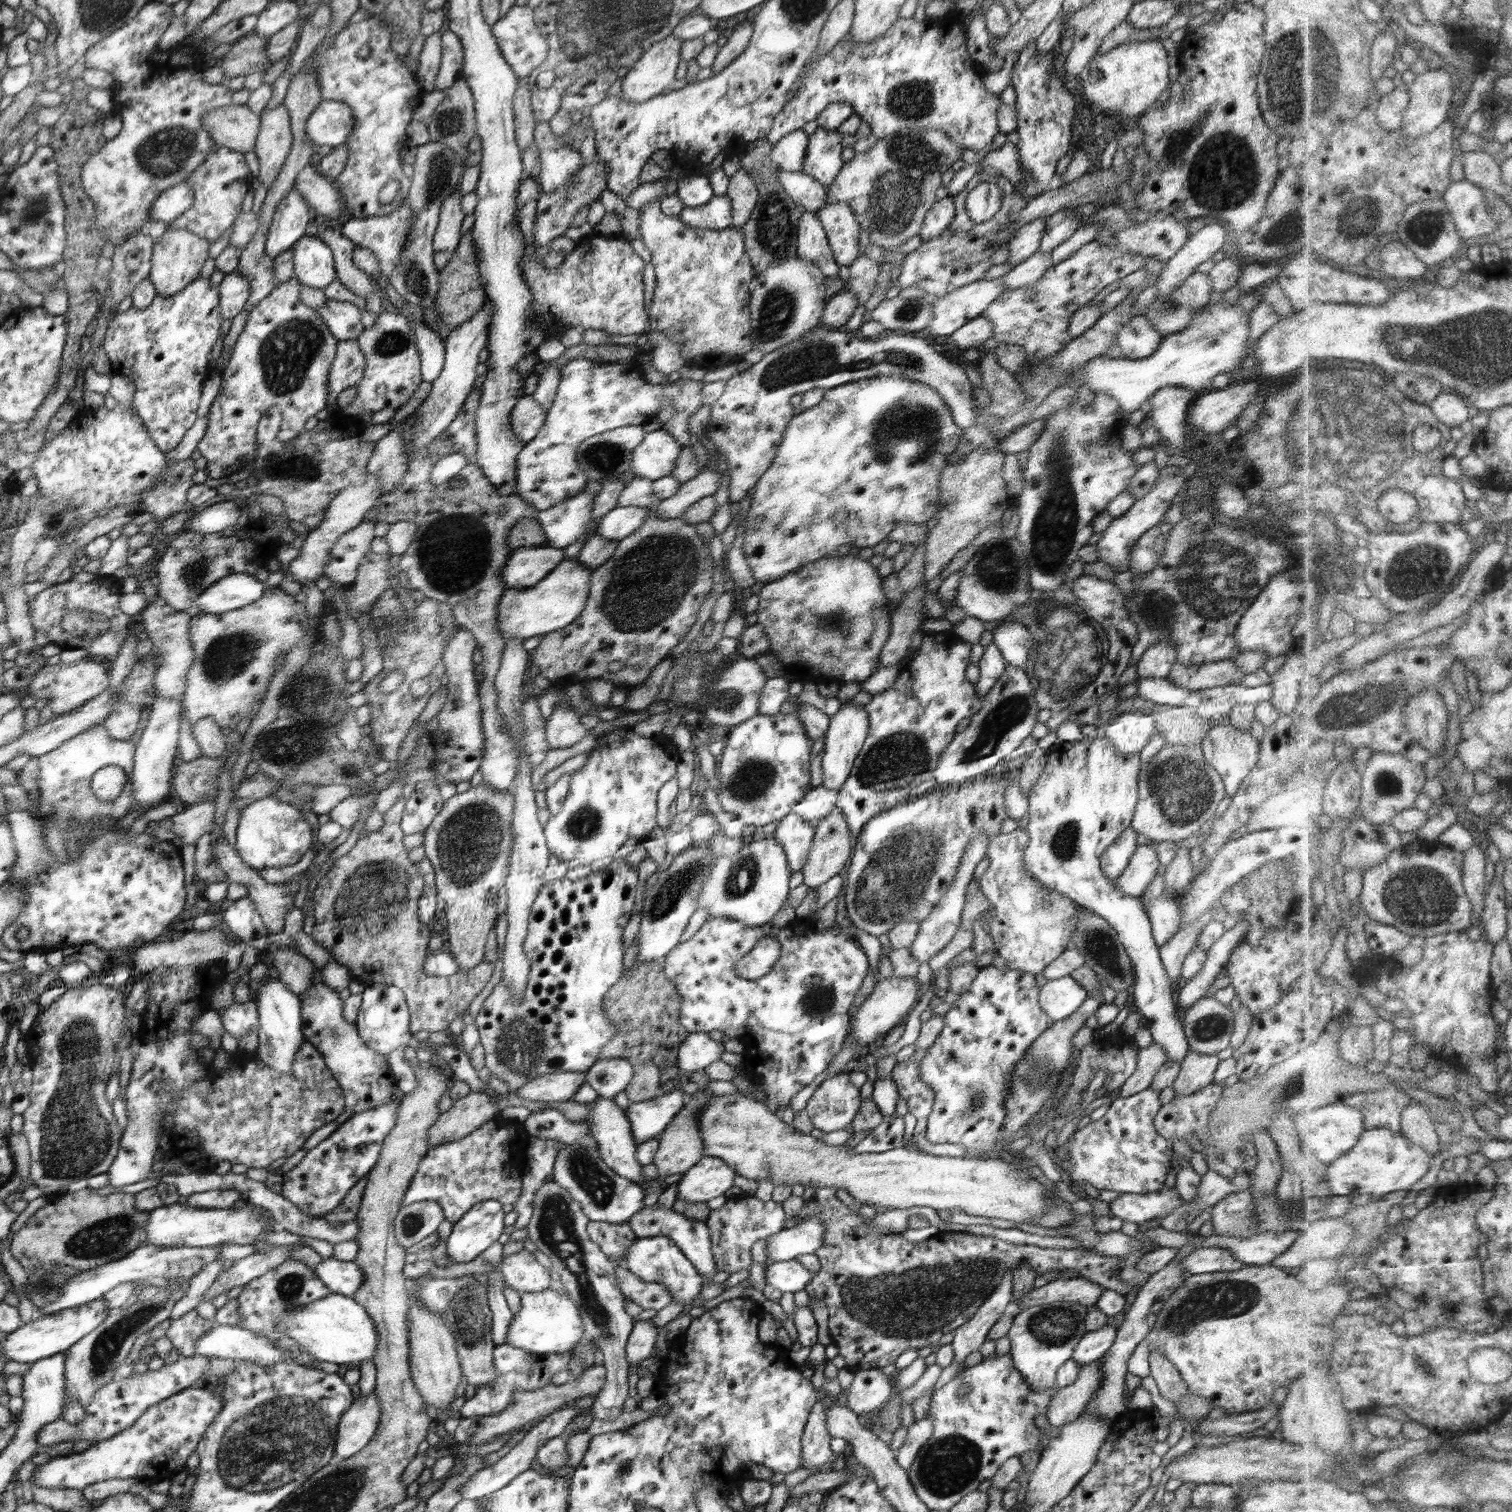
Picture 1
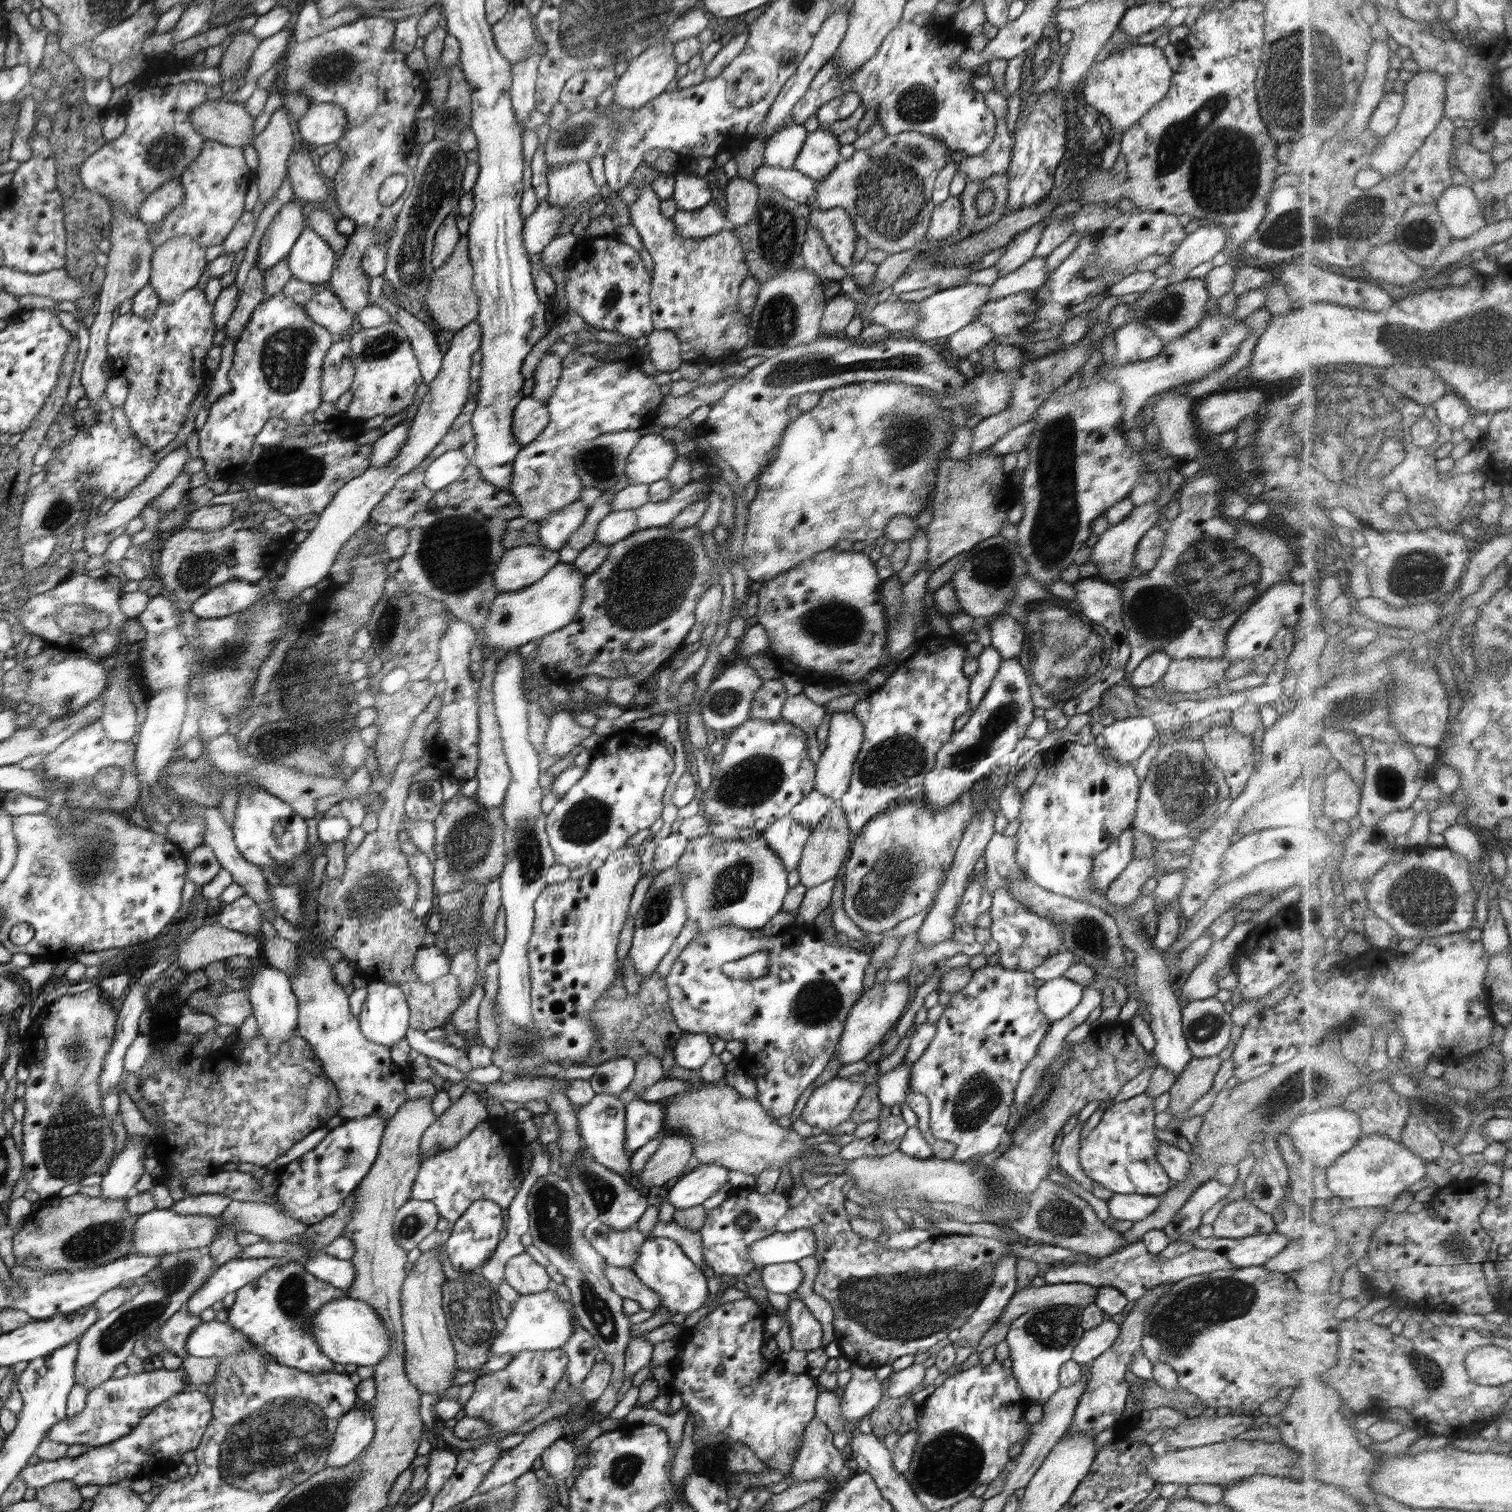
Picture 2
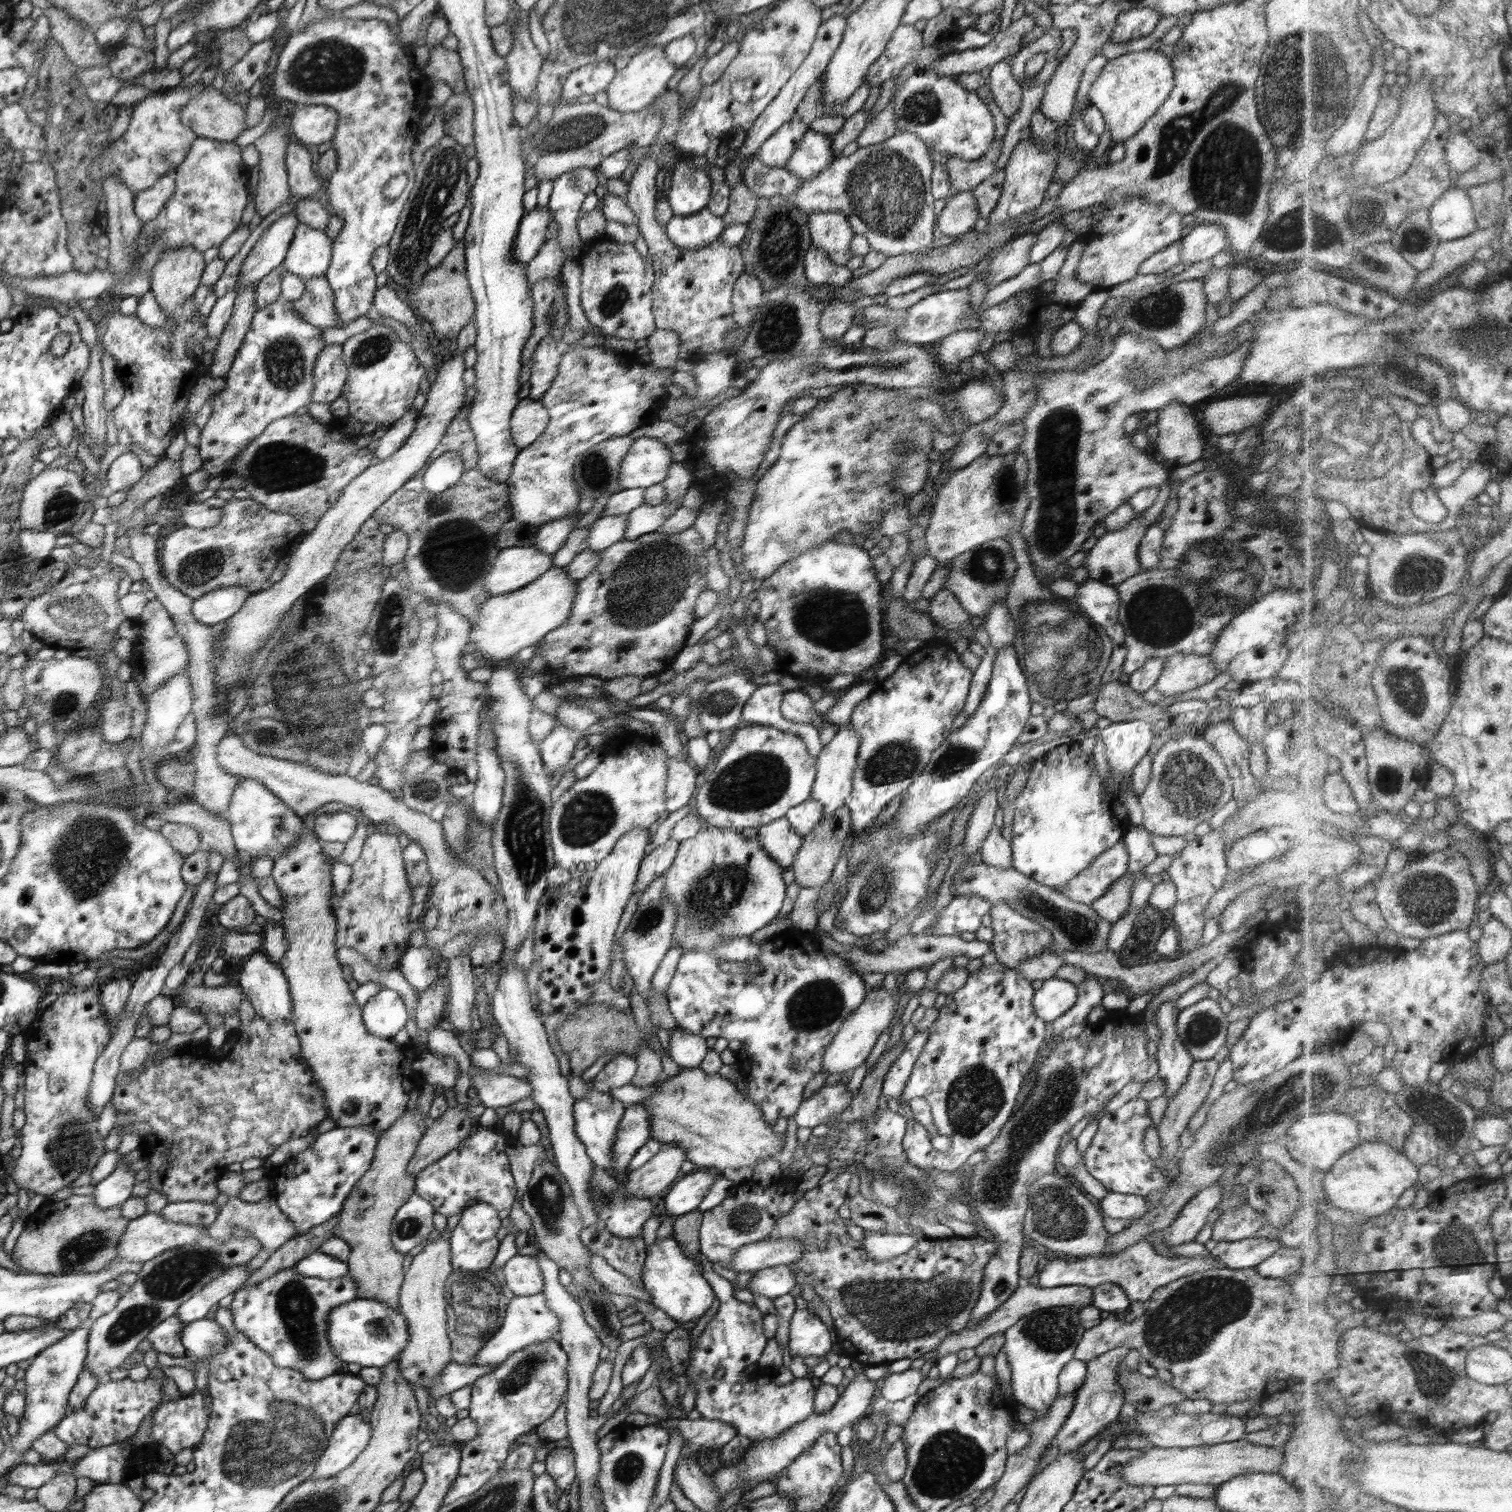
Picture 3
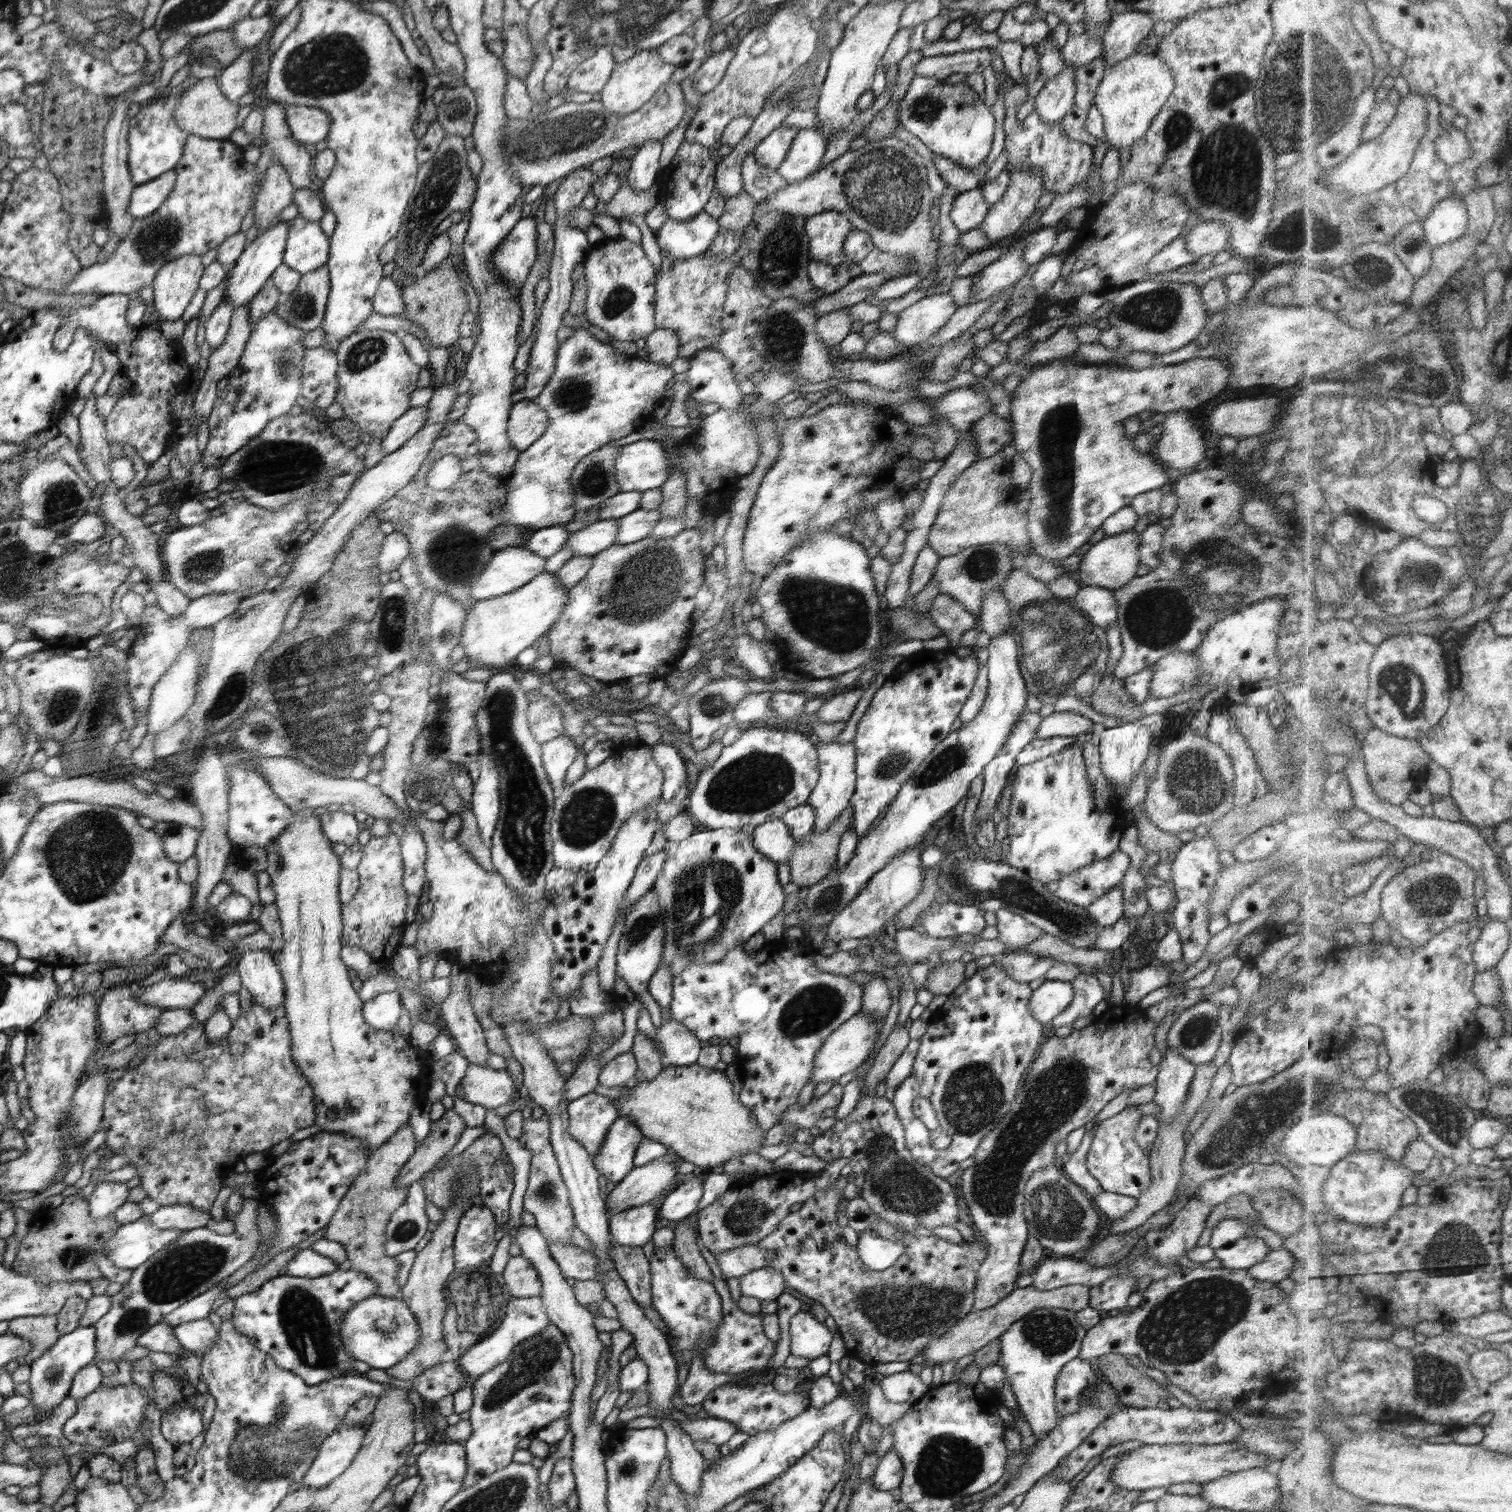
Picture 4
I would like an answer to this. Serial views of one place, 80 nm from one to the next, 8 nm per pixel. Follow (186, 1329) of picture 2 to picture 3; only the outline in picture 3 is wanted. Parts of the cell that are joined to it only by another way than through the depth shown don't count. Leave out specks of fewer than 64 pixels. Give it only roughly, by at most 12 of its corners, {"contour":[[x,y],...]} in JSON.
{"contour":[[174,1315],[148,1333],[152,1350],[183,1356],[185,1322]]}

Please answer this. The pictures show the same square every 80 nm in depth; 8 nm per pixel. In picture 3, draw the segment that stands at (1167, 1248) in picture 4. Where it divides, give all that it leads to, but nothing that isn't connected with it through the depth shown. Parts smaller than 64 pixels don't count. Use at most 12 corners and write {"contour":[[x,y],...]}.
{"contour":[[1216,1184],[1195,1194],[1159,1233],[1168,1248],[1194,1241],[1222,1200]]}

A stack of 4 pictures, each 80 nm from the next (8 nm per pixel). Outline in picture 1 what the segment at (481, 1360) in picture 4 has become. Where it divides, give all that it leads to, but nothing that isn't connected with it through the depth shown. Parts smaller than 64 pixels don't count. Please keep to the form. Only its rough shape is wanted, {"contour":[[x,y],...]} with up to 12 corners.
{"contour":[[523,1292],[506,1343],[570,1353],[584,1334],[576,1302]]}

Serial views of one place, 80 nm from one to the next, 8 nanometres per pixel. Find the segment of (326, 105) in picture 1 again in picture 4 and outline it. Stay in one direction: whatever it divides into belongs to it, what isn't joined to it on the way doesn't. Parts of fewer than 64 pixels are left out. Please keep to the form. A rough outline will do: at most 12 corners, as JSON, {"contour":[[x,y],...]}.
{"contour":[[288,105],[292,136],[303,145],[329,136],[333,118],[320,107]]}

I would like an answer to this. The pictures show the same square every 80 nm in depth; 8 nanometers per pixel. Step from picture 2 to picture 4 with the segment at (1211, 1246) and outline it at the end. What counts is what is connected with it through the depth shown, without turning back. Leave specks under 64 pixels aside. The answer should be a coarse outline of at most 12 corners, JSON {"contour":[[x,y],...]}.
{"contour":[[1249,1235],[1217,1248],[1224,1268],[1246,1270],[1271,1248]]}

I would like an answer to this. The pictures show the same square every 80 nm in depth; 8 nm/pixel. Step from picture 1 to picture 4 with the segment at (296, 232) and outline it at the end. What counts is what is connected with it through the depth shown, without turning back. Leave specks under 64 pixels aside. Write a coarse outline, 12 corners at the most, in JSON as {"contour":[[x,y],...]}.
{"contour":[[282,221],[246,245],[222,301],[235,310],[283,264],[290,226]]}

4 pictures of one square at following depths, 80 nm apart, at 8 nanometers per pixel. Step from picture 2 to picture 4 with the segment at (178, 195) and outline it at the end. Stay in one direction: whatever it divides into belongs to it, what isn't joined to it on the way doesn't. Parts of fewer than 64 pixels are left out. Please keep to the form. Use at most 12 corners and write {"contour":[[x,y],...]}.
{"contour":[[172,169],[135,186],[130,214],[156,213],[175,189]]}

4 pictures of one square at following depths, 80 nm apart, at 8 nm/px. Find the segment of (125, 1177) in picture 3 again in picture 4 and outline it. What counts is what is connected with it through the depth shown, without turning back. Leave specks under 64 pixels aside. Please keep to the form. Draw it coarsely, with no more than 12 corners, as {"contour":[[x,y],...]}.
{"contour":[[100,1182],[88,1197],[95,1219],[115,1213],[130,1192],[126,1182]]}

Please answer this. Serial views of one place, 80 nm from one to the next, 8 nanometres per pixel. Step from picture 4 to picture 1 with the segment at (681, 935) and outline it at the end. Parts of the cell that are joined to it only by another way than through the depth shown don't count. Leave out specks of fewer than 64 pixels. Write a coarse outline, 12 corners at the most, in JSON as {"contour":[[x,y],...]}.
{"contour":[[774,837],[750,840],[728,880],[705,871],[696,910],[764,926],[792,874]]}

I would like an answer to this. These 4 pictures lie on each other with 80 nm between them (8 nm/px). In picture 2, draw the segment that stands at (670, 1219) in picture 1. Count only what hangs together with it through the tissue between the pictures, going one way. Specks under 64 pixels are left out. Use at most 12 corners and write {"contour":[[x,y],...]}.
{"contour":[[658,1219],[651,1231],[654,1238],[677,1242],[684,1254],[703,1271],[706,1278],[726,1278],[707,1265],[700,1231]]}

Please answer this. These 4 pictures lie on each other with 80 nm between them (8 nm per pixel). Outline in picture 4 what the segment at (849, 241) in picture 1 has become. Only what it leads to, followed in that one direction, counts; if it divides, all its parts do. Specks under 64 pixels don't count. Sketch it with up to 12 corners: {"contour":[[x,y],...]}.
{"contour":[[835,210],[807,217],[809,256],[846,261],[853,226]]}

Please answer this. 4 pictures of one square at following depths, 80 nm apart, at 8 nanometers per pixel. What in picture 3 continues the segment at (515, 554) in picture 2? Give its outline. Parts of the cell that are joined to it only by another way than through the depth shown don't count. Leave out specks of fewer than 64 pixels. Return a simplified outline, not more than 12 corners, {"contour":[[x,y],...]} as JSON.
{"contour":[[534,546],[499,550],[482,584],[490,596],[534,582],[553,556]]}

